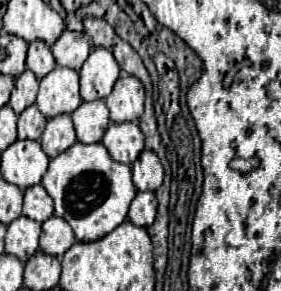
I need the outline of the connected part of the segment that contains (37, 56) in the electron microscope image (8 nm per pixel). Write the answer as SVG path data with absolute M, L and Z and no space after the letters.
M32 42L28 46L28 58L26 58L26 68L36 74L38 80L42 80L48 72L56 68L56 62L52 58L50 46L44 46L44 42Z

